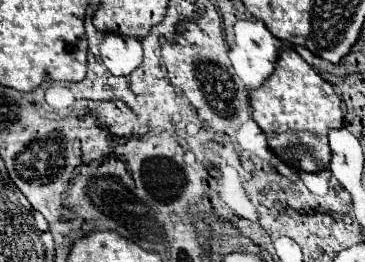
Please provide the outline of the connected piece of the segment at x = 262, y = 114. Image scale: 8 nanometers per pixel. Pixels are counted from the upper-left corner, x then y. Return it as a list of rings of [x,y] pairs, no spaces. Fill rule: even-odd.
[[[294,49],[284,51],[284,55],[280,55],[280,63],[276,63],[274,75],[266,79],[258,89],[250,91],[250,105],[254,121],[264,131],[270,149],[278,153],[282,165],[302,173],[320,173],[330,167],[328,131],[340,129],[344,123],[340,97],[332,85],[326,83]],[[318,139],[320,163],[300,163],[300,159],[316,153]]]

